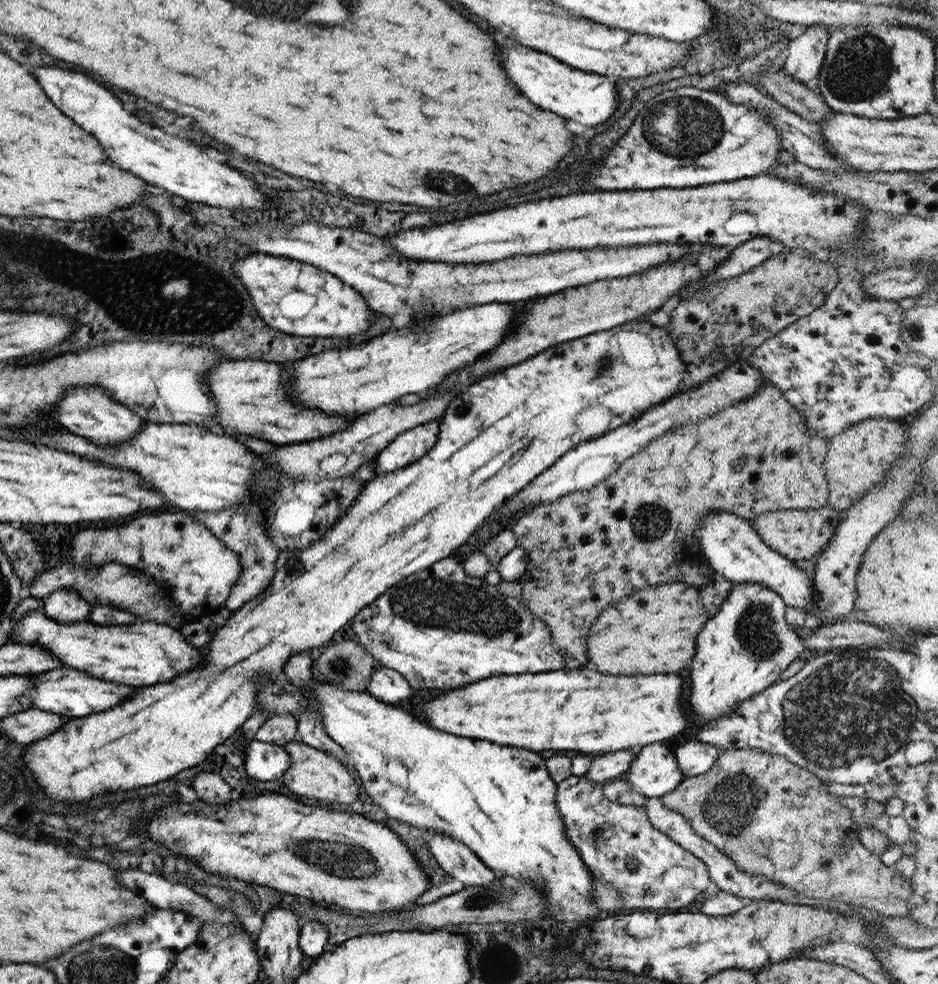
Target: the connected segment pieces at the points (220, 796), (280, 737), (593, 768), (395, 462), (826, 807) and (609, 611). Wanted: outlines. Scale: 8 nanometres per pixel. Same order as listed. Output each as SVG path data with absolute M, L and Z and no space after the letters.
M211 772L195 774L191 778L191 788L201 802L208 802L213 806L228 805L228 802L236 796L222 778Z
M277 714L269 717L253 734L255 740L282 747L296 736L296 716Z
M639 746L603 753L594 757L585 772L587 780L603 784L629 770L629 763L640 749Z
M439 419L413 426L398 434L374 460L375 475L399 470L418 461L437 440Z
M721 749L719 756L716 758L714 765L705 772L695 777L685 777L677 783L673 790L662 794L659 797L665 808L680 814L689 823L691 830L704 838L707 842L713 844L727 858L730 858L741 870L749 874L758 874L766 876L768 879L779 883L781 886L790 888L801 896L807 898L818 898L823 900L841 901L850 905L857 905L872 913L886 917L903 918L908 914L908 898L912 895L910 881L900 877L893 866L885 866L880 857L865 849L858 839L858 829L854 826L851 819L851 811L843 804L840 804L835 798L830 796L827 791L827 784L824 780L811 774L806 768L800 767L796 763L783 758L781 755L769 754L759 749Z
M684 582L652 584L607 607L589 627L586 660L609 674L673 674L689 664L695 636L711 616L701 604L699 589Z

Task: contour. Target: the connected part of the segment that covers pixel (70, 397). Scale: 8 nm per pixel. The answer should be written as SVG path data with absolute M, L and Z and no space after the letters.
M85 386L85 388L77 388L67 392L57 406L57 412L53 416L57 422L61 422L63 428L69 430L73 434L85 437L94 444L100 446L120 446L122 442L126 442L135 436L140 430L140 426L144 426L144 420L133 414L131 410L127 410L125 406L111 400L106 394L106 390L98 386Z

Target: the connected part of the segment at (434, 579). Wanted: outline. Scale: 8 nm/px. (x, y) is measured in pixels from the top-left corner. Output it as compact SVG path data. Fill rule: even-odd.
M443 558L434 562L427 568L406 576L392 584L383 594L380 594L371 604L364 606L357 615L351 619L351 630L359 638L361 645L379 664L391 670L398 672L415 692L424 691L425 689L447 689L463 686L468 682L477 682L482 678L495 677L503 674L537 674L543 671L561 670L570 668L568 658L560 653L551 644L551 636L547 626L543 624L535 615L532 615L516 598L503 595L497 591L497 588L490 585L482 578L473 578L467 576L462 569L462 565L451 558Z

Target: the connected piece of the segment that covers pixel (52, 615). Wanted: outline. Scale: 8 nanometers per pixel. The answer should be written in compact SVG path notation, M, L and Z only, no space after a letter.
M70 586L56 588L43 598L43 602L42 610L47 619L51 619L55 623L87 621L89 603Z

